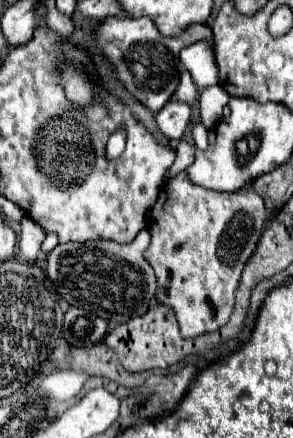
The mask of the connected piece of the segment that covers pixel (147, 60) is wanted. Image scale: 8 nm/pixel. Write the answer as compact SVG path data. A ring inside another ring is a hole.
M107 17L91 31L91 35L95 35L93 39L95 39L97 47L103 51L103 57L113 65L117 79L123 83L123 87L141 105L145 105L153 113L159 113L161 107L173 97L173 93L177 89L179 75L181 75L179 51L183 47L191 45L193 37L195 37L195 41L213 39L213 33L207 25L189 27L189 31L179 37L167 37L167 35L159 33L157 27L153 25L153 21L149 21L147 17L141 17L141 19Z

